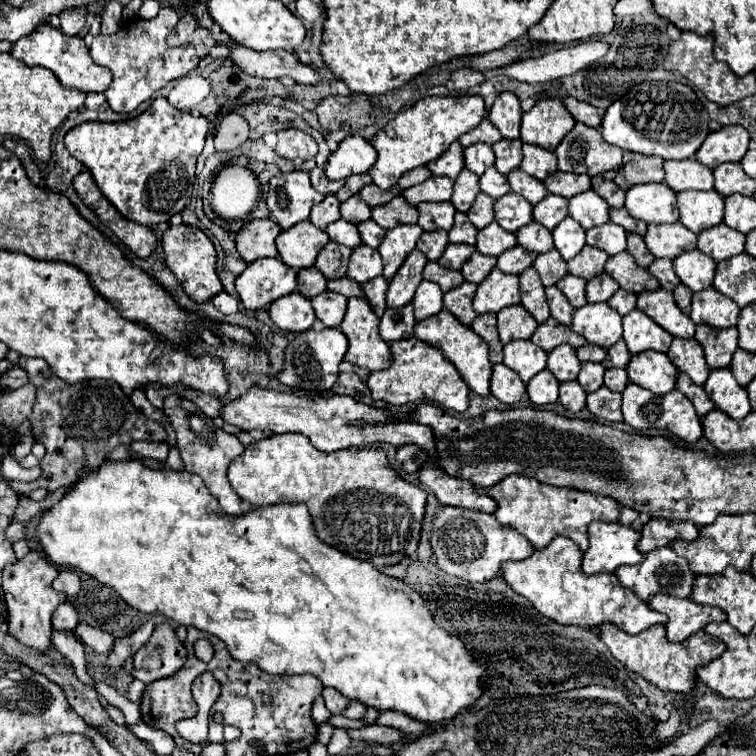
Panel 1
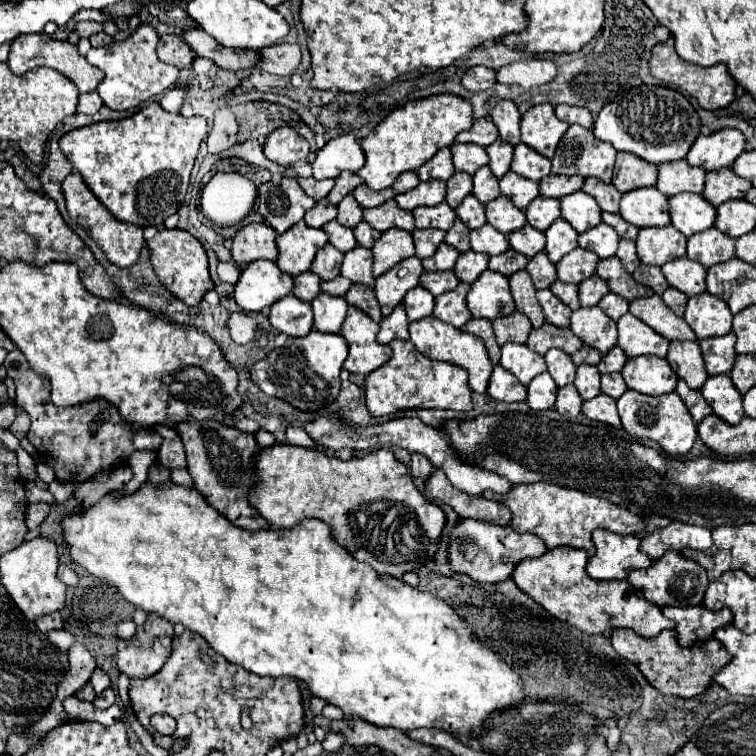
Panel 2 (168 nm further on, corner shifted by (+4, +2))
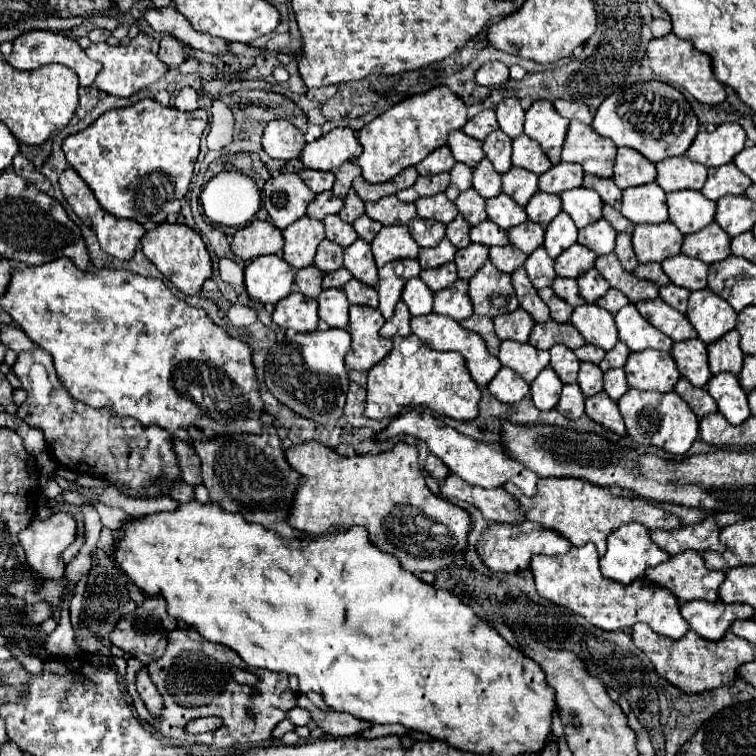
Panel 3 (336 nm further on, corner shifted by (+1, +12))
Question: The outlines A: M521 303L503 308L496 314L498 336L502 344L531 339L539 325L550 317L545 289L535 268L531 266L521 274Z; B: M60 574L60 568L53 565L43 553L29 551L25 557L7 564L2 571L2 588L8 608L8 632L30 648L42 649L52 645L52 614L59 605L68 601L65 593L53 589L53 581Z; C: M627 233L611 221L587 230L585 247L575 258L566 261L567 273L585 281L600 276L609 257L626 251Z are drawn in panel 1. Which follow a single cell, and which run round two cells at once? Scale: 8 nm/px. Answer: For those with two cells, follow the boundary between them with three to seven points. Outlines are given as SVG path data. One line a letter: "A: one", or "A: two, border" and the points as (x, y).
A: two, border (521, 303), (522, 307), (539, 324)
B: one
C: two, border (586, 245), (598, 247), (610, 256)

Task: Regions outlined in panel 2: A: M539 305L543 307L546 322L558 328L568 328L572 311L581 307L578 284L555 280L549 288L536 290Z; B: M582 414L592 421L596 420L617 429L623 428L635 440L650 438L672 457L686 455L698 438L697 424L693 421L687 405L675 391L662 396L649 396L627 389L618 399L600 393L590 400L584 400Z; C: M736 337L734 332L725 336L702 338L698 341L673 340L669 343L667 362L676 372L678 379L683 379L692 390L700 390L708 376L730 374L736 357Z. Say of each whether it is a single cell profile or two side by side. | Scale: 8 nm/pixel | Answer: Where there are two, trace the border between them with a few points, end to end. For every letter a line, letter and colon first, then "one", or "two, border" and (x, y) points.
A: two, border (549, 288), (560, 301), (572, 310)
B: two, border (617, 399), (615, 404), (621, 427)
C: two, border (698, 341), (703, 365), (709, 375)

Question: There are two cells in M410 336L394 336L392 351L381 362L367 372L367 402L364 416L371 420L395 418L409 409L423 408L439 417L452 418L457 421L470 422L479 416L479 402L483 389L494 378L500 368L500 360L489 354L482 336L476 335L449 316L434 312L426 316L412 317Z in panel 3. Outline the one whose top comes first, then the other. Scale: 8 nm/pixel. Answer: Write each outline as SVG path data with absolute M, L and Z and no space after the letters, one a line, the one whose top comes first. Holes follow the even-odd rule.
M432 312L426 314L426 316L412 317L410 326L413 334L418 336L426 346L430 346L433 350L454 351L462 354L466 369L478 388L486 389L490 380L503 367L500 365L498 357L488 353L486 343L482 339L482 336L476 335L475 332L471 332L471 330L466 328L461 328L460 323L449 316L441 316L441 314Z
M413 333L410 336L394 336L391 339L393 342L392 351L367 372L368 384L365 388L367 402L364 410L366 418L377 421L395 418L409 409L417 408L432 411L441 418L447 417L462 422L470 422L479 416L479 402L482 398L483 389L478 388L472 380L462 354L454 351L433 350Z

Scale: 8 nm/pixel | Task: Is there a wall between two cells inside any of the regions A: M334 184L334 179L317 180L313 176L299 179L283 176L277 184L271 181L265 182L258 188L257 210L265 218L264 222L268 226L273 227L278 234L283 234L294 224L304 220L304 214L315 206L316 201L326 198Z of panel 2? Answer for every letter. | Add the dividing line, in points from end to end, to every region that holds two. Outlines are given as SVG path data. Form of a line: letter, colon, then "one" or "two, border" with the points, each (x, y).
A: two, border (298, 179), (300, 187), (315, 201)

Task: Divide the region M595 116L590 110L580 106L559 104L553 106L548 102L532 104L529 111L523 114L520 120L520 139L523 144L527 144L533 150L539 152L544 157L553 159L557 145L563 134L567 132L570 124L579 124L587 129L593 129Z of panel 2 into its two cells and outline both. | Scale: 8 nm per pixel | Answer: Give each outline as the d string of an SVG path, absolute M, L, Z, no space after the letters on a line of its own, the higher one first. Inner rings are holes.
M545 103L532 104L520 120L520 139L544 157L553 159L557 145L569 128L555 115L554 106Z
M559 104L554 106L555 115L568 124L579 124L587 129L593 129L595 116L590 110L580 106Z

